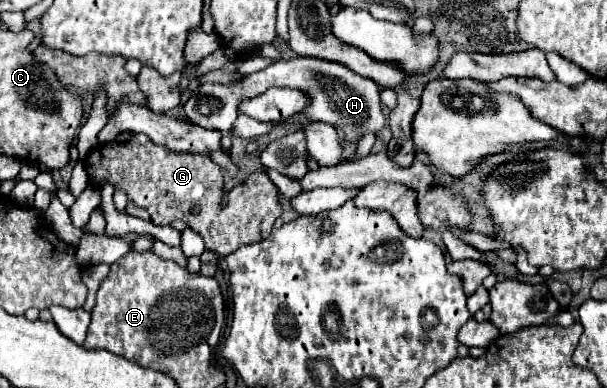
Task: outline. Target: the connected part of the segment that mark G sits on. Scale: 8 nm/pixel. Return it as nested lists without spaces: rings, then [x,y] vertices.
[[[134,135],[126,143],[98,145],[86,159],[86,171],[92,185],[112,183],[122,187],[138,207],[150,213],[154,225],[166,227],[174,219],[186,221],[190,229],[202,233],[206,249],[218,257],[266,239],[284,209],[278,199],[278,187],[266,173],[254,171],[244,183],[226,191],[224,171],[208,155],[176,153],[156,145],[148,135]]]

